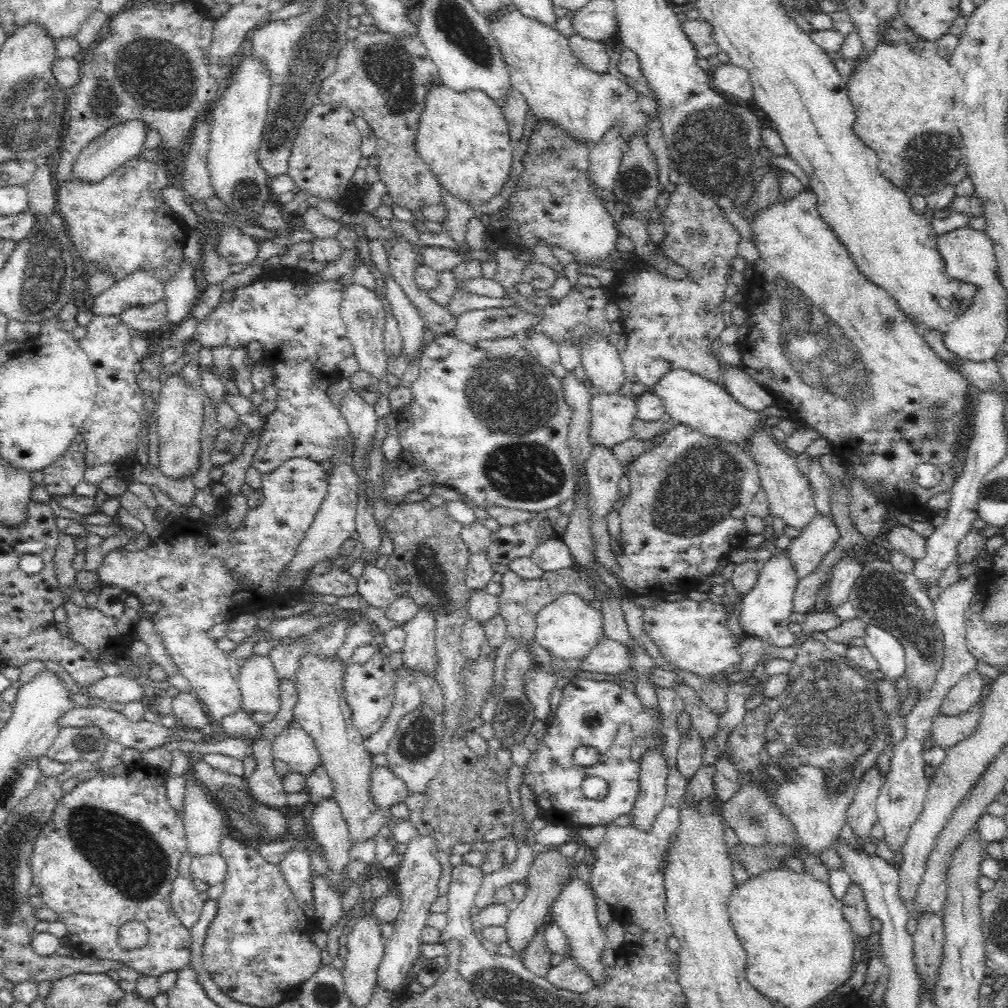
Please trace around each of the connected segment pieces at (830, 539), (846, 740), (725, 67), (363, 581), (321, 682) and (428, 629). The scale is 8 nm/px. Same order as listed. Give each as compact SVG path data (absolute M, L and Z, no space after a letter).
M817 514L811 523L790 541L782 553L788 553L798 580L816 570L816 566L822 562L826 552L834 546L839 537L840 533L834 521L830 517Z
M803 638L796 645L796 655L791 660L787 675L784 694L764 699L759 706L746 711L742 722L726 736L724 758L741 775L738 792L749 777L773 800L781 816L792 824L796 833L794 844L766 842L754 846L738 842L735 846L726 847L732 866L741 864L750 878L772 872L772 869L787 868L787 857L799 858L802 853L820 856L826 849L832 849L847 824L847 811L859 781L875 766L886 746L883 722L887 714L878 705L873 680L859 667L853 666L846 656L832 653L818 640Z
M731 63L723 64L714 71L713 79L714 86L724 94L730 94L741 101L750 101L753 98L752 81L748 72L740 66Z
M369 563L357 578L357 592L370 606L380 608L384 612L397 598L387 572Z
M304 655L299 660L299 669L295 683L297 684L298 696L292 708L292 718L294 718L302 730L308 734L308 737L315 742L316 751L319 753L324 769L328 772L333 787L333 798L338 802L342 810L343 818L347 823L348 840L352 845L366 842L374 839L378 833L386 833L386 817L384 810L380 809L372 798L371 790L371 773L374 765L371 761L370 754L364 747L364 738L353 725L351 710L344 696L344 670L338 657L324 659L324 656Z
M420 606L412 620L408 620L401 627L406 638L401 650L403 664L413 673L416 670L425 670L435 676L436 655L435 652L435 616L429 606Z

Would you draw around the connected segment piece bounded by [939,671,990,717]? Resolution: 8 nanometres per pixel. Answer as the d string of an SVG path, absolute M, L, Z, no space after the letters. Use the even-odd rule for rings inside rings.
M977 671L966 674L944 697L939 714L946 717L956 716L972 708L987 691L989 681Z

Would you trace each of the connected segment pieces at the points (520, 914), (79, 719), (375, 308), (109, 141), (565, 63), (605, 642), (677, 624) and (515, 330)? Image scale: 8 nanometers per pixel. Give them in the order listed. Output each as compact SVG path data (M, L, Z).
M558 847L536 848L534 860L529 866L528 890L526 898L521 903L517 904L517 908L512 910L505 922L507 930L507 942L513 948L515 954L522 954L528 946L528 942L534 938L538 938L539 928L548 921L549 909L552 901L555 901L557 896L560 896L564 890L565 884L568 884L572 878L576 878L576 868L581 862L581 854L574 857L562 855Z
M116 706L110 708L75 708L64 712L63 716L60 716L59 720L56 720L56 725L60 727L84 727L84 726L98 726L100 730L104 731L110 740L119 742L125 748L134 748L140 753L147 751L150 748L156 748L163 746L169 742L169 737L172 735L172 729L164 727L158 722L151 723L145 719L128 720L124 716L120 709Z
M354 284L354 286L348 286L344 290L344 296L342 296L340 304L340 315L347 329L348 339L353 345L359 369L378 379L378 382L385 379L388 373L388 358L385 352L383 337L388 314L382 301L375 292Z
M139 118L126 120L122 124L110 127L104 134L97 136L78 156L73 164L73 176L80 181L101 182L104 176L112 174L124 162L128 162L144 149L148 124Z
M515 6L508 12L500 13L490 22L491 33L501 48L504 64L508 67L509 78L514 88L518 89L526 99L532 114L540 119L552 119L554 127L564 128L572 139L590 148L597 145L602 137L614 127L618 127L624 146L638 135L646 135L650 128L650 117L638 105L639 93L609 73L598 74L588 69L579 58L574 56L569 47L569 38L564 37L557 28L548 27L534 17L522 15Z
M603 636L590 654L580 661L574 672L622 674L629 667L629 652L624 645Z
M691 599L664 601L642 612L642 623L646 634L670 664L696 676L718 674L740 662L736 644L728 632L724 603L694 602Z
M501 307L468 310L456 317L456 321L457 324L449 335L465 344L474 344L480 340L517 337L522 331L534 327L539 318L516 308Z

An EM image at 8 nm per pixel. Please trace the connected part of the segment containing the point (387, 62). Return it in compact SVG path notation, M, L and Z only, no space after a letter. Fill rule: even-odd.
M379 31L375 34L359 33L354 40L344 45L337 60L336 71L322 80L318 92L318 98L324 104L343 104L356 117L362 116L370 124L371 136L376 137L378 141L374 155L379 161L379 181L383 182L384 190L393 202L408 208L419 217L423 216L418 209L422 206L436 204L445 207L441 195L443 188L436 181L431 168L420 159L415 147L420 115L425 107L425 96L432 84L442 84L442 80L421 38L394 36Z

